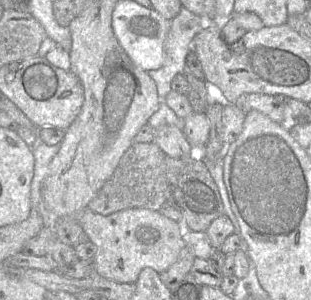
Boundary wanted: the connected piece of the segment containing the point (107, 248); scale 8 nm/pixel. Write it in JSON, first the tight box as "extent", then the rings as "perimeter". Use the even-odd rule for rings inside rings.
{"extent":[78,206,187,284],"perimeter":[[[87,206],[78,221],[96,246],[93,258],[95,272],[119,283],[134,284],[140,272],[147,267],[158,273],[164,272],[177,261],[187,245],[182,223],[146,208],[129,208],[102,215]]]}

